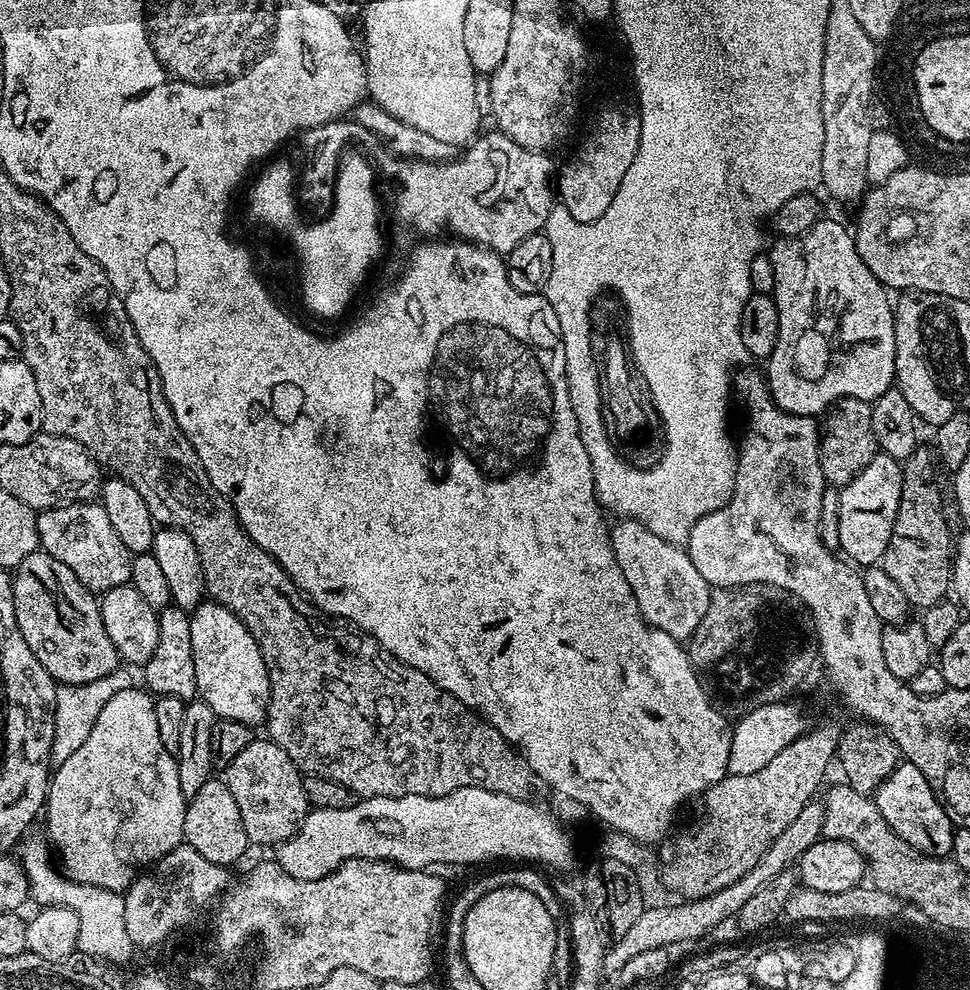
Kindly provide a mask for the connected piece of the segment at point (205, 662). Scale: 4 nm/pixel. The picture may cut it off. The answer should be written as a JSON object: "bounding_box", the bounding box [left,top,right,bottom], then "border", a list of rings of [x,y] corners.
{"bounding_box":[190,604,270,726],"border":[[[199,604],[190,615],[190,646],[194,646],[194,678],[199,699],[206,701],[219,719],[242,722],[249,726],[263,725],[268,719],[270,678],[262,650],[258,650],[258,642],[254,642],[250,630],[246,630],[241,620],[221,604]]]}

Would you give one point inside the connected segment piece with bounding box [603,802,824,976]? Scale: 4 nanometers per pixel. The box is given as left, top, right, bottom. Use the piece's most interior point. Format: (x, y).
(660, 926)

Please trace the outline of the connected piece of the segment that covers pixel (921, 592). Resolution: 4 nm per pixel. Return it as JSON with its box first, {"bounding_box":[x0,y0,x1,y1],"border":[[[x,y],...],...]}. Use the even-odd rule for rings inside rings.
{"bounding_box":[882,446,954,609],"border":[[[917,446],[914,454],[902,462],[902,498],[894,518],[894,530],[884,551],[882,567],[898,587],[904,591],[913,609],[934,606],[949,595],[952,586],[952,558],[954,532],[948,529],[948,516],[944,513],[944,496],[940,493],[940,480],[936,477],[937,461],[931,447]]]}

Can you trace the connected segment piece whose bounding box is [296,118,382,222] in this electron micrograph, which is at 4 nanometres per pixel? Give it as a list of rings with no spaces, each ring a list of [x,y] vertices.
[[[341,118],[324,123],[322,126],[308,128],[301,133],[299,140],[304,152],[304,164],[298,172],[296,200],[301,213],[311,221],[319,222],[329,215],[333,206],[337,162],[344,156],[347,144],[354,142],[368,158],[374,158],[382,149],[382,141],[359,123]]]

